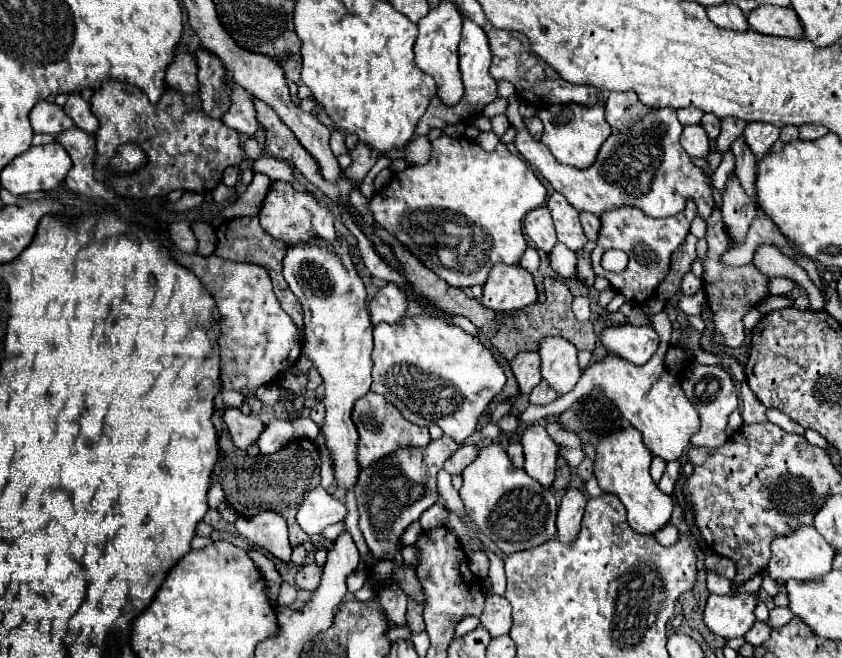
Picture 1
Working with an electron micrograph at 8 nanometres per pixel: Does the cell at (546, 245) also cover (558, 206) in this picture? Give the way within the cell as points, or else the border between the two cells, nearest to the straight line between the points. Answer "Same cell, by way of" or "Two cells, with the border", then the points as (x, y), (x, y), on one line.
Two cells, with the border (545, 205), (546, 208), (549, 210), (549, 213), (551, 214), (551, 219), (553, 220), (553, 225), (556, 231), (558, 242)

